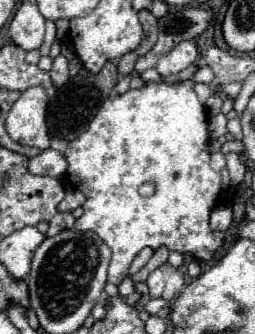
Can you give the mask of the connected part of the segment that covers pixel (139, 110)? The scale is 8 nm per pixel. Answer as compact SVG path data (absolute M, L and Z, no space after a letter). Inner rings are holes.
M183 81L181 85L169 85L169 83L147 83L147 87L143 87L143 89L131 89L131 91L127 91L127 93L123 93L123 95L117 95L117 97L107 97L105 101L103 101L103 105L101 105L101 109L99 109L99 113L95 115L95 119L91 121L91 125L89 125L89 129L85 131L85 133L81 133L77 139L73 139L73 141L69 141L69 145L67 145L67 151L65 151L65 159L67 159L67 181L75 187L75 189L79 189L83 195L85 195L85 205L83 205L83 215L75 221L75 229L77 231L93 231L93 233L97 233L105 243L107 243L107 247L111 249L111 263L109 263L109 283L113 283L113 285L119 285L125 277L127 277L127 269L129 269L129 265L133 263L133 259L137 257L137 253L141 251L141 249L145 249L145 247L151 247L151 249L159 249L159 247L167 247L169 251L177 251L177 253L189 253L189 255L193 255L197 261L201 261L201 263L209 263L209 261L213 261L215 259L215 253L223 247L223 243L225 243L225 233L223 231L211 231L211 227L209 227L209 217L211 217L211 211L213 211L213 207L215 207L215 203L219 203L220 201L217 201L219 199L219 193L221 193L221 174L219 171L215 171L209 167L209 153L211 156L210 151L210 140L215 140L215 139L210 139L209 135L209 120L213 116L209 116L207 111L205 111L205 105L197 99L197 95L195 95L195 91L193 91L193 81ZM143 183L153 183L155 185L155 193L151 195L151 197L141 197L139 195L139 185L143 185Z

